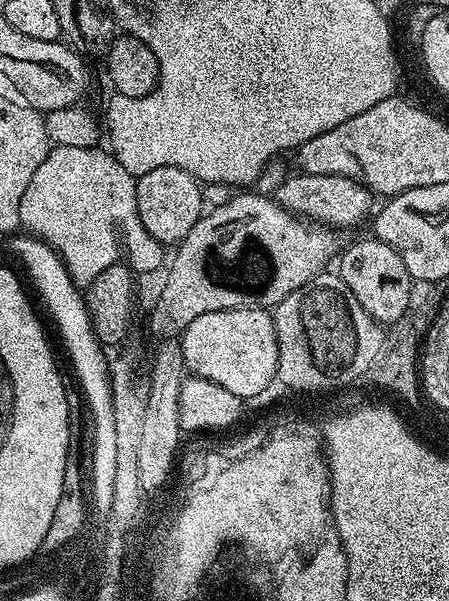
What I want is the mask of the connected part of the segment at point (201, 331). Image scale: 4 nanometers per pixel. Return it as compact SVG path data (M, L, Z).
M250 306L221 312L205 312L205 316L197 316L197 320L193 320L193 324L189 324L186 330L182 331L181 345L183 365L194 377L208 378L213 384L221 384L221 388L229 388L229 392L233 392L238 398L248 400L277 378L279 345L275 319L270 309Z

